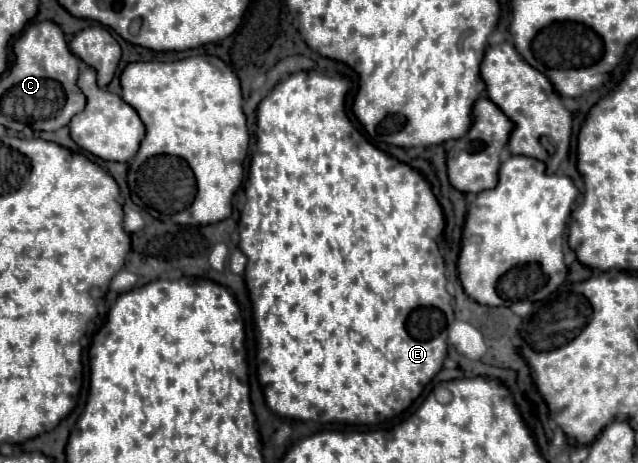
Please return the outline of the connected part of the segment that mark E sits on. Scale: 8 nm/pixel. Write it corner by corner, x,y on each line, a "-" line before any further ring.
301,71
285,81
277,83
273,91
257,107
257,149
261,157
255,157
249,165
249,185
245,187
245,207
237,231
241,235
241,251
247,255
245,283
249,289
249,299
253,305
255,335
243,341
247,375
259,377
263,397
271,409
301,421
317,423
351,423
351,425
381,425
401,415
411,407
411,403
421,395
425,385
441,369
447,355
447,343
443,331
449,321
453,321
453,309
449,305
449,293
445,289
445,267
439,255
435,237
443,231
443,211
421,173
399,163
397,159
375,149
367,139
353,127
345,115
345,93
349,91
349,81
343,77
317,75
315,71

